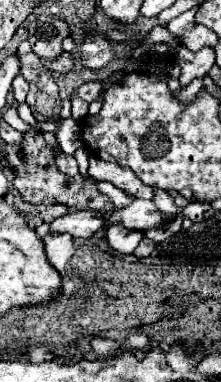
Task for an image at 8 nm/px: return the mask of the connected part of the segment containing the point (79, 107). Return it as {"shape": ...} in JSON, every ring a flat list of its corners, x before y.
{"shape":[[72,96,72,118,84,120,84,116,88,116,88,102,78,96]]}

